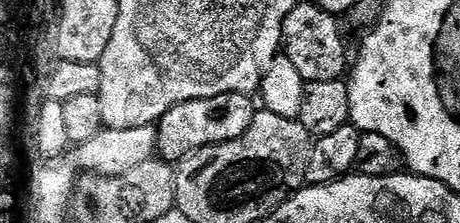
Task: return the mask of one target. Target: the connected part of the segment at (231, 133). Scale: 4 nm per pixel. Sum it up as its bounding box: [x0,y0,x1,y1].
[156,93,256,165]

